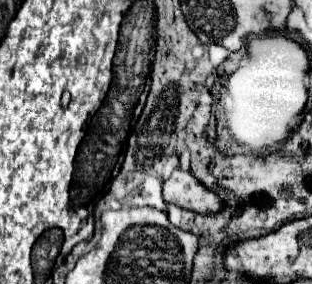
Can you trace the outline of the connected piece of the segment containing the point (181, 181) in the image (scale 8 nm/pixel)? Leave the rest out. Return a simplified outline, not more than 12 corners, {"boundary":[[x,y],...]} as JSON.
{"boundary":[[176,167],[164,201],[196,213],[220,211],[218,195]]}

